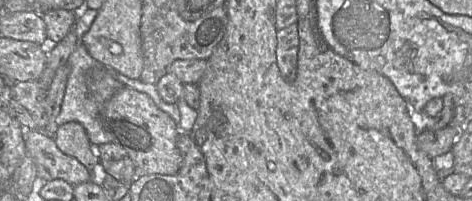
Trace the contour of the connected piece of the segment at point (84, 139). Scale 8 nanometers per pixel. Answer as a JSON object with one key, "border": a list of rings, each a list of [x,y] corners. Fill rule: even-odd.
{"border":[[[68,122],[58,129],[54,136],[58,149],[65,155],[73,157],[90,170],[99,162],[97,150],[86,133],[84,127],[78,122]]]}

